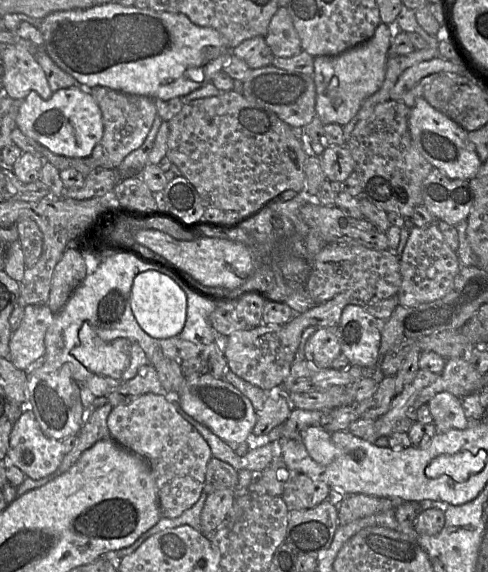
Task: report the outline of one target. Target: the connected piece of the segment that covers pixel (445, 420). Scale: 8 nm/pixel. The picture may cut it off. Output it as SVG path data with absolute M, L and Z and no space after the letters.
M442 391L427 402L438 432L465 429L469 426L470 421L464 413L461 400L460 397Z

